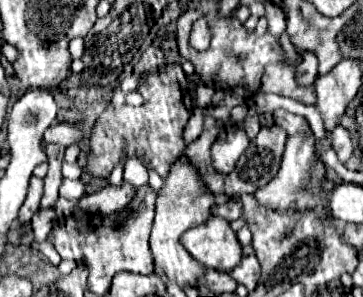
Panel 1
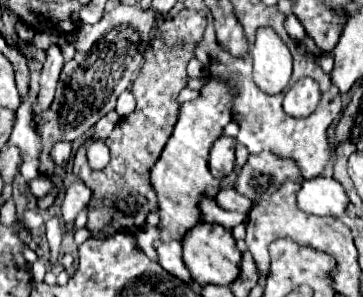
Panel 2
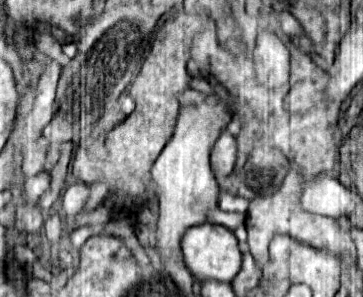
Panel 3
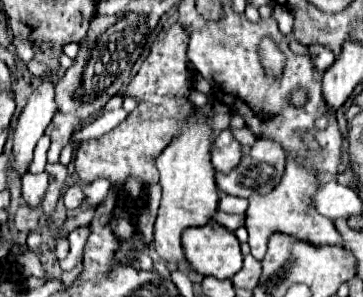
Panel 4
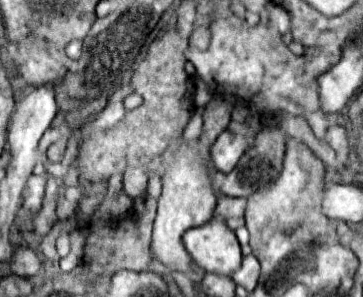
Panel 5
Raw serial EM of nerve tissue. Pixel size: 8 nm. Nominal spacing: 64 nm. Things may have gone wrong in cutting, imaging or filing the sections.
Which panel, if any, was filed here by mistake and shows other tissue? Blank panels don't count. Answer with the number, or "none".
none

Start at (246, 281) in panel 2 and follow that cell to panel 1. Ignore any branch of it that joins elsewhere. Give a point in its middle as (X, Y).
(247, 274)

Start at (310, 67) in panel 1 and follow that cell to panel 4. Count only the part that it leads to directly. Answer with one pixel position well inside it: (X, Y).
(323, 59)

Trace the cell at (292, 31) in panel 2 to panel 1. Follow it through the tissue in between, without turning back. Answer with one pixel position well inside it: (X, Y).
(277, 17)

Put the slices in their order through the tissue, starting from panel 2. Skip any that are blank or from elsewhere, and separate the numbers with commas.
2, 3, 4, 5, 1

